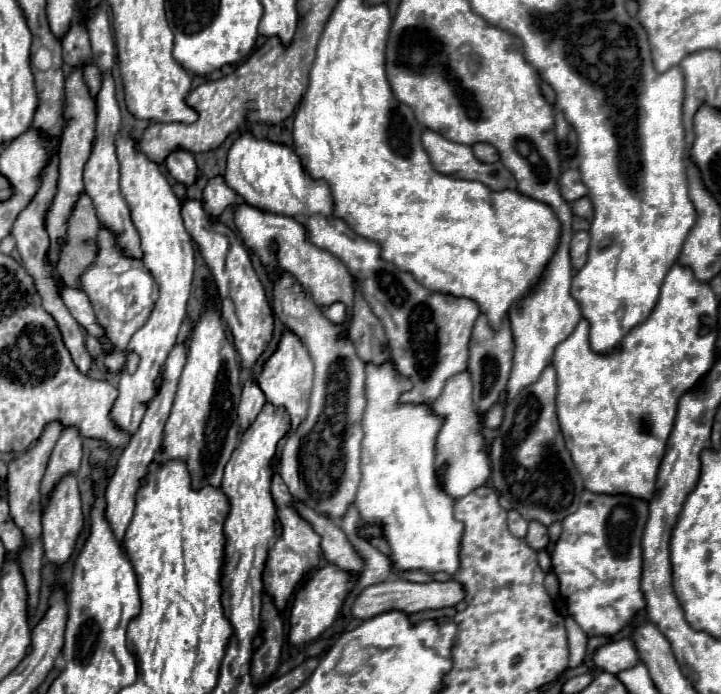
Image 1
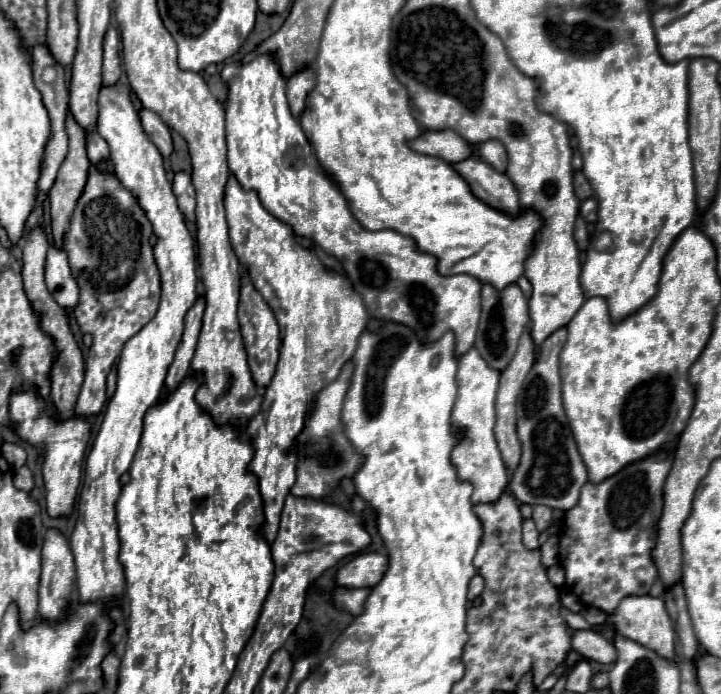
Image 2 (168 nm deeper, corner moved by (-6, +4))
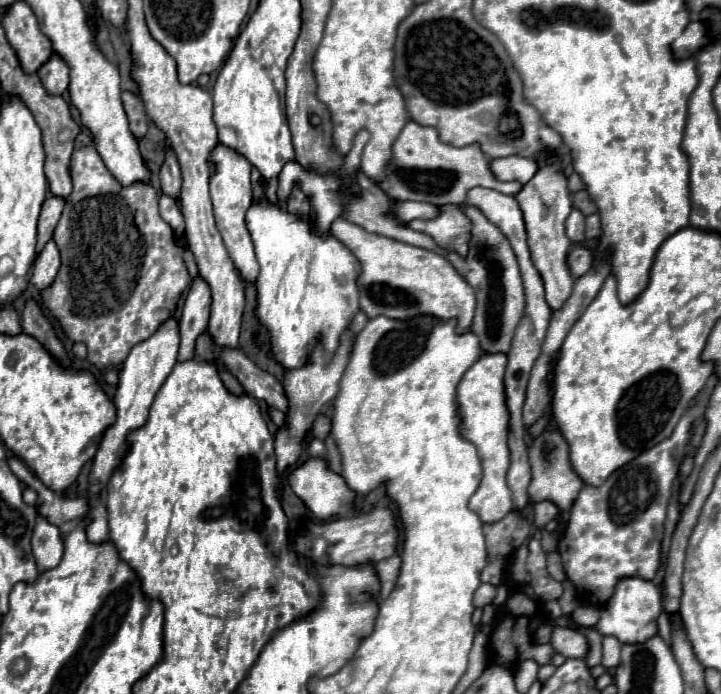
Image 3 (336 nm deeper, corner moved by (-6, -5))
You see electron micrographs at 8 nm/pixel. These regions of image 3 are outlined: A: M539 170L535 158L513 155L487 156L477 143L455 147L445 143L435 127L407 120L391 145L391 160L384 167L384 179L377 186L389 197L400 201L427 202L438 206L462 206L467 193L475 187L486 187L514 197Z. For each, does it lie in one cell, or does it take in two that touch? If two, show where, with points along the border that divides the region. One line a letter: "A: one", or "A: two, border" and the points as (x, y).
A: two, border (491, 157), (489, 160), (490, 168), (501, 181), (518, 181), (523, 185)

